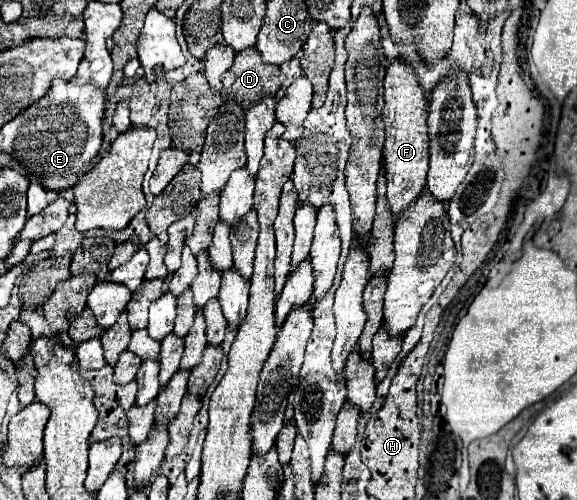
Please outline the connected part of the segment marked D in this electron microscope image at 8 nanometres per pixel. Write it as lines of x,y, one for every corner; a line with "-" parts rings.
245,48
237,52
233,66
223,74
223,88
247,110
263,96
277,94
283,80
285,74
279,66
265,64
257,48

